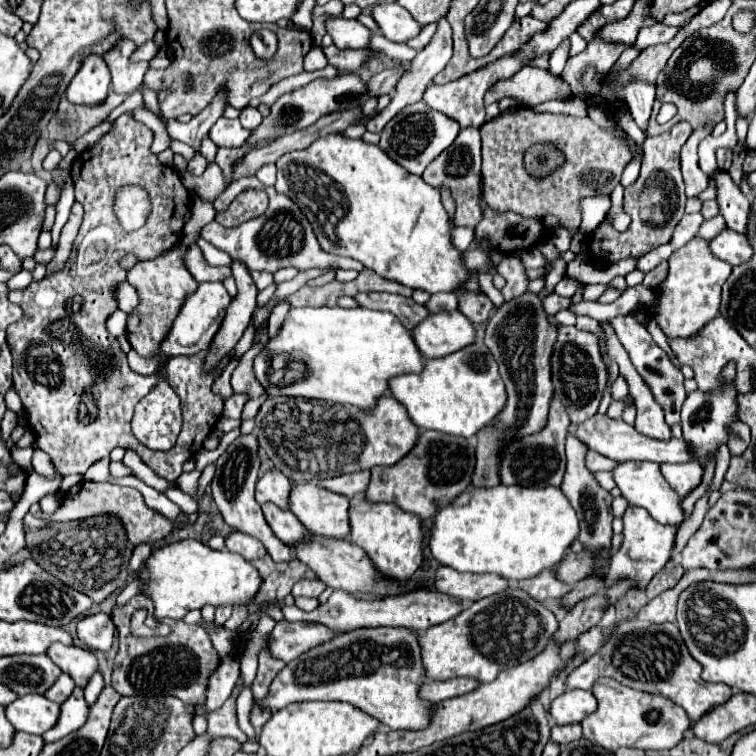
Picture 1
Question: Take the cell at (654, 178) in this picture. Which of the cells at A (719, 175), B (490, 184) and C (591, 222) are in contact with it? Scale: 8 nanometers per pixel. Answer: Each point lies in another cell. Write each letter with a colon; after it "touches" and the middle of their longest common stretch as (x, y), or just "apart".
A: apart
B: touches (585, 244)
C: touches (597, 226)

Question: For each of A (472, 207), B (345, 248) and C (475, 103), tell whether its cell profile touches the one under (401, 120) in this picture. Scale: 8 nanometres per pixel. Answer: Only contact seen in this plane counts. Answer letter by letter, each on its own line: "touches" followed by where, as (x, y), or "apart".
A: touches (443, 150)
B: touches (396, 161)
C: touches (442, 113)

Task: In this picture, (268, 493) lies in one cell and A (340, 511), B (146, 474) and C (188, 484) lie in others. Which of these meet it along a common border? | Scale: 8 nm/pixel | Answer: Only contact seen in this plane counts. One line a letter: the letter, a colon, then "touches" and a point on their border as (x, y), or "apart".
A: touches (288, 495)
B: apart
C: apart

